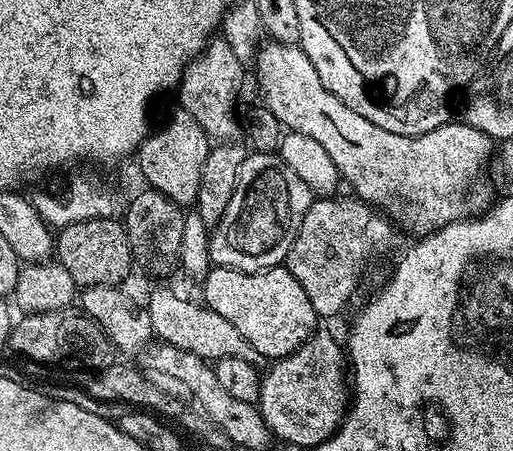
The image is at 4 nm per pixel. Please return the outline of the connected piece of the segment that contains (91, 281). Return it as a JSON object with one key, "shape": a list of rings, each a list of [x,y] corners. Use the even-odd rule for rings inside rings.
{"shape":[[[112,216],[90,218],[59,229],[54,236],[54,260],[70,273],[70,278],[74,278],[80,288],[120,286],[134,272],[128,235],[123,223]]]}

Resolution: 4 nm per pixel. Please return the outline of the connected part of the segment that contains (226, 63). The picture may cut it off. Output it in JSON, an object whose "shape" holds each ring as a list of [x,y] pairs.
{"shape":[[[213,38],[208,41],[198,55],[184,67],[178,85],[180,104],[187,115],[192,116],[202,126],[202,130],[213,141],[232,142],[241,135],[242,124],[236,120],[236,95],[240,92],[240,83],[244,80],[245,61],[234,55],[230,50],[230,42],[223,38]]]}

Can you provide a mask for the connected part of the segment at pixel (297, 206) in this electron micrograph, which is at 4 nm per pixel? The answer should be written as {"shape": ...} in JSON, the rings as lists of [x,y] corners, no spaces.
{"shape":[[[252,152],[238,170],[238,182],[234,198],[228,203],[232,207],[232,220],[226,220],[227,214],[211,229],[209,254],[211,263],[222,268],[236,268],[239,272],[262,272],[265,268],[283,265],[288,258],[288,251],[296,237],[296,227],[302,222],[306,210],[314,199],[314,193],[309,190],[290,170],[290,166],[282,163],[279,155],[271,152]]]}

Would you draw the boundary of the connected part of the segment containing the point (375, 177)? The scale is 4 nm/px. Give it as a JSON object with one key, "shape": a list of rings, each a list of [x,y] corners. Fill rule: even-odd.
{"shape":[[[265,43],[260,51],[256,53],[254,67],[256,67],[256,84],[260,87],[261,98],[264,99],[261,100],[263,107],[268,108],[270,114],[274,114],[274,118],[278,118],[278,122],[285,129],[306,134],[306,138],[314,138],[314,142],[322,142],[326,154],[330,154],[330,159],[333,160],[334,166],[339,170],[341,177],[346,181],[346,184],[349,184],[356,191],[355,195],[363,200],[365,204],[371,204],[373,208],[383,210],[397,225],[404,224],[406,231],[413,232],[413,237],[419,238],[428,235],[429,232],[437,232],[442,226],[452,224],[456,220],[467,220],[473,216],[479,216],[493,203],[494,195],[492,196],[491,190],[480,179],[483,178],[484,172],[486,176],[486,169],[494,155],[494,141],[492,137],[482,134],[482,130],[463,122],[457,122],[457,124],[449,122],[421,136],[390,134],[390,130],[382,130],[382,126],[374,126],[374,122],[370,122],[370,118],[362,118],[362,114],[354,114],[354,110],[350,110],[350,106],[346,106],[346,102],[342,102],[338,98],[334,98],[334,94],[330,94],[326,90],[326,86],[322,86],[322,78],[318,78],[318,70],[314,70],[314,62],[310,62],[310,58],[306,58],[306,54],[299,43]]]}

